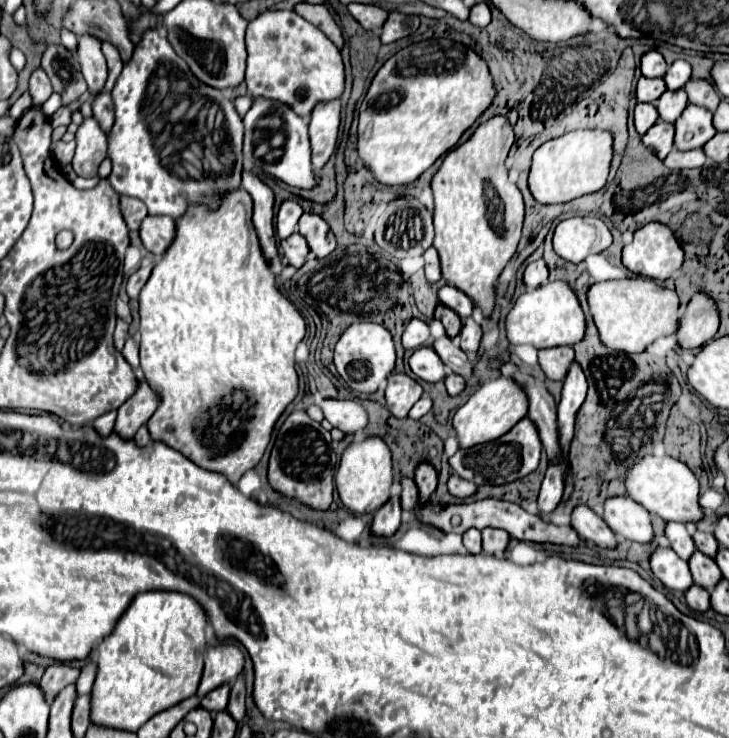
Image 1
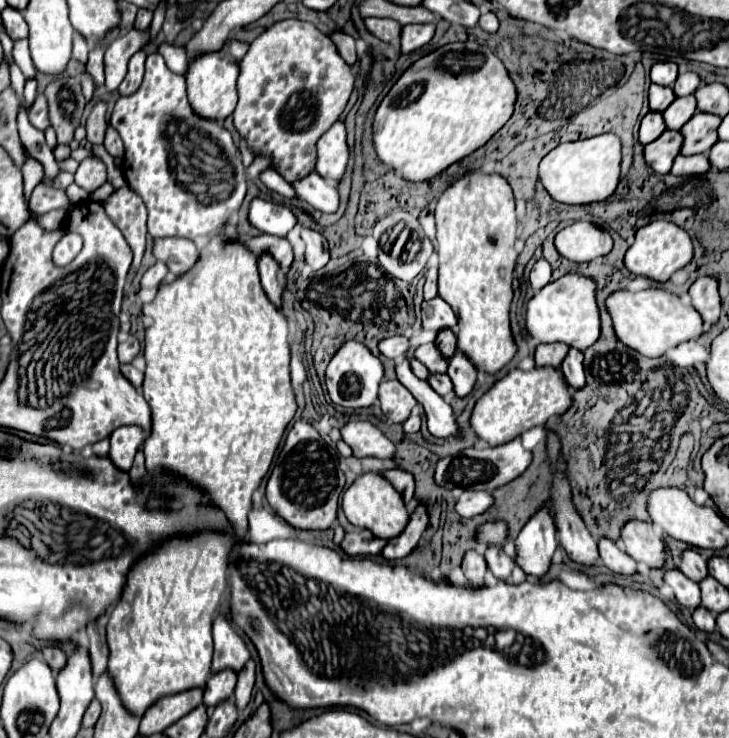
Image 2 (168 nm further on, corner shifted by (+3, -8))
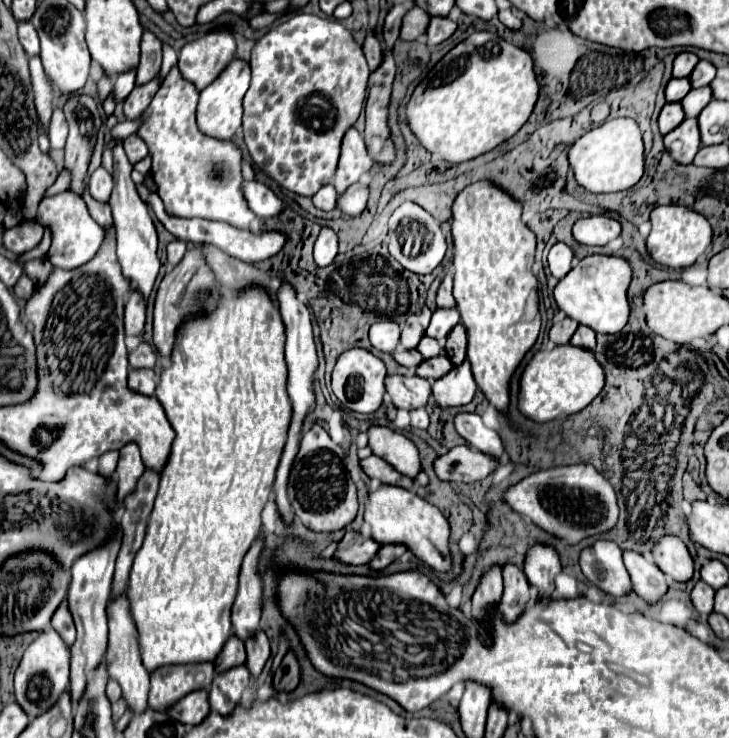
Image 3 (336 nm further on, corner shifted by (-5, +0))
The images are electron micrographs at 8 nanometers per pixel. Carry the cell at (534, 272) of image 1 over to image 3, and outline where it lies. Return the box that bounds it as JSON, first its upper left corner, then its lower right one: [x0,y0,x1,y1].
[548,243,572,279]

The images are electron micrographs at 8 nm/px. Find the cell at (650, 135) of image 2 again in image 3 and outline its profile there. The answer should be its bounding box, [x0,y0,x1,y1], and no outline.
[658,103,684,135]

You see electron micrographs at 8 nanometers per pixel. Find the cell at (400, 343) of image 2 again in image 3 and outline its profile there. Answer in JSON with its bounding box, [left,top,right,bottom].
[370,319,400,351]

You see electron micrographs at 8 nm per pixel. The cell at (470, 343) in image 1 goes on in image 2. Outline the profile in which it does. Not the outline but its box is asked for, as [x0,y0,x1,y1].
[448,353,476,397]

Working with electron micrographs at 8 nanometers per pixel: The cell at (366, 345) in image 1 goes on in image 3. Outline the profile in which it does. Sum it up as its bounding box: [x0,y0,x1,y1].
[332,347,386,413]

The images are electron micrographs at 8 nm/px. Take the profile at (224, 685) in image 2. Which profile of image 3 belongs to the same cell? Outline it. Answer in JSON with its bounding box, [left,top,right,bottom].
[214,637,246,673]

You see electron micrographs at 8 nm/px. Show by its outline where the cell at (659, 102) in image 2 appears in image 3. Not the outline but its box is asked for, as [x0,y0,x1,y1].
[666,79,690,101]

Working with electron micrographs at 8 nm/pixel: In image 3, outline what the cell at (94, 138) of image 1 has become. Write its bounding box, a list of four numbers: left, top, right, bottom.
[88,167,112,201]

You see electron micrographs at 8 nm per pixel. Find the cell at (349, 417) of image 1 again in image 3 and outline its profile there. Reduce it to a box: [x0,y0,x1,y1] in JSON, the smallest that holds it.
[368,425,420,479]

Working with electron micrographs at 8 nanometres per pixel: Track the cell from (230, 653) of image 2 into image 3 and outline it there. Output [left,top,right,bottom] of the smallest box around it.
[232,541,262,641]

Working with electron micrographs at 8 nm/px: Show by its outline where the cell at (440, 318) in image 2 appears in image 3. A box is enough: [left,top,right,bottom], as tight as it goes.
[426,307,460,339]

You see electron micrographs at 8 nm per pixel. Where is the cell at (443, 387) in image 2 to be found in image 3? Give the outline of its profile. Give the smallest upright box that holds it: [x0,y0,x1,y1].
[416,355,454,381]

